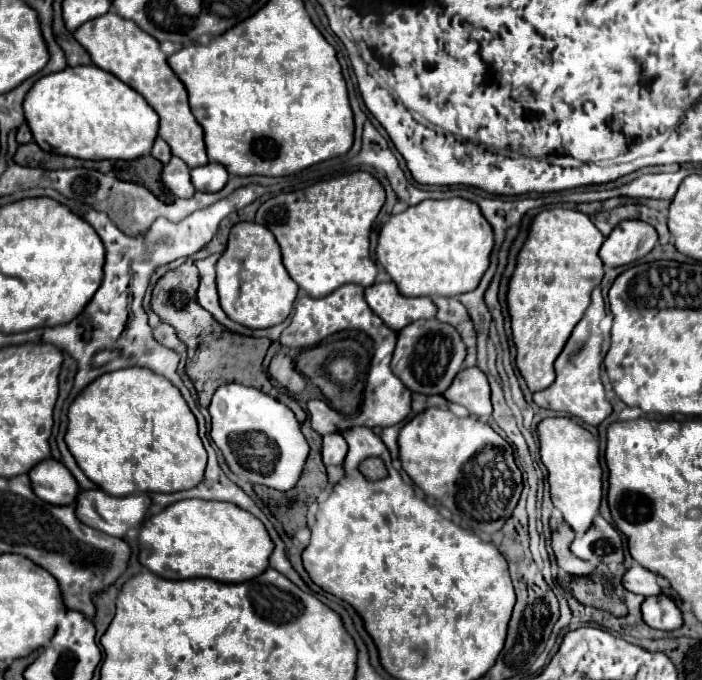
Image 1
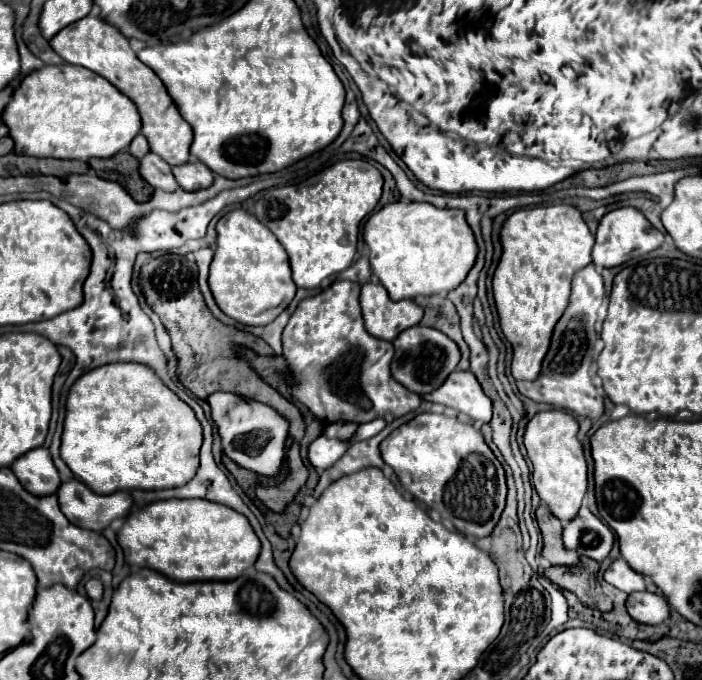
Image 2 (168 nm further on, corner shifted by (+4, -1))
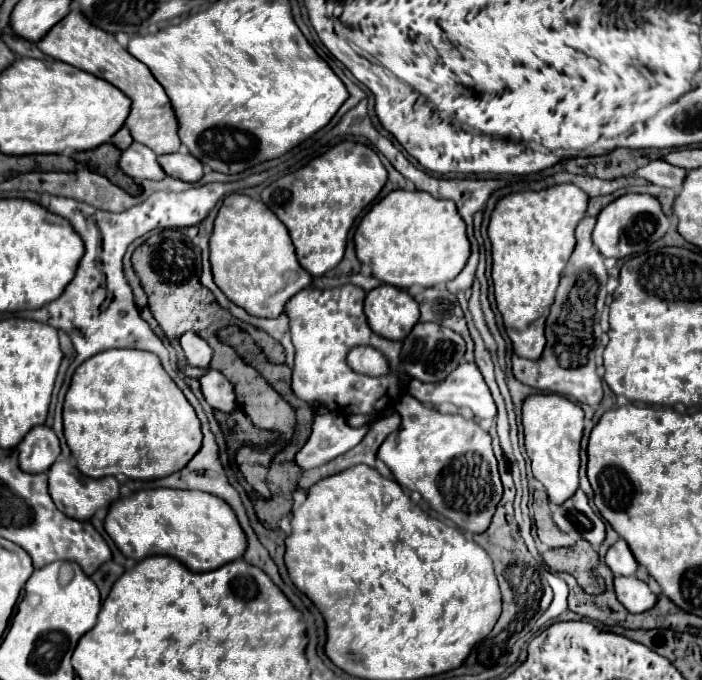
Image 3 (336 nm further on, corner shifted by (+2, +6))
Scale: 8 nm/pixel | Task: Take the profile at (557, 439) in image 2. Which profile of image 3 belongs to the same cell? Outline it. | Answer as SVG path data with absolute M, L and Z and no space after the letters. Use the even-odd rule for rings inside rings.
M536 394L528 396L522 406L524 446L532 460L532 474L540 480L548 492L552 504L564 504L580 488L580 440L582 440L584 412L578 404L558 394Z

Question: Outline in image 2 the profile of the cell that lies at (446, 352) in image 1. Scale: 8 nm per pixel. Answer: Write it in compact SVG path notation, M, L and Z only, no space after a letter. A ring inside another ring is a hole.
M414 325L408 331L400 333L394 341L394 347L396 353L392 359L392 377L418 395L432 393L434 389L438 389L460 361L460 349L456 347L456 343L444 333L424 325Z

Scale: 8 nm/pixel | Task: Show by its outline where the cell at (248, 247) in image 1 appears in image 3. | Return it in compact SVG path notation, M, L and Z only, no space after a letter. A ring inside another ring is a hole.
M244 194L226 196L218 210L214 232L210 236L210 264L212 264L214 282L226 294L226 298L236 306L244 308L248 314L260 318L276 318L284 310L286 302L298 290L306 288L312 282L312 276L298 264L286 226L262 202L252 200L250 196Z

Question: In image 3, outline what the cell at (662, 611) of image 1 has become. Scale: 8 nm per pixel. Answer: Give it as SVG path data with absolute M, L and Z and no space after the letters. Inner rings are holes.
M636 576L614 578L614 588L616 588L616 596L622 602L622 606L626 606L634 614L654 608L658 600L658 596L648 588L648 584L644 584Z

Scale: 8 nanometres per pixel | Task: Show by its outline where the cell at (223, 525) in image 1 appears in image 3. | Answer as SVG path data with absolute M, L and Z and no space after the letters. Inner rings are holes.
M138 490L130 498L120 498L110 506L104 530L126 558L138 562L156 554L172 556L194 572L216 570L240 560L248 548L246 534L230 504L214 494L196 490Z

